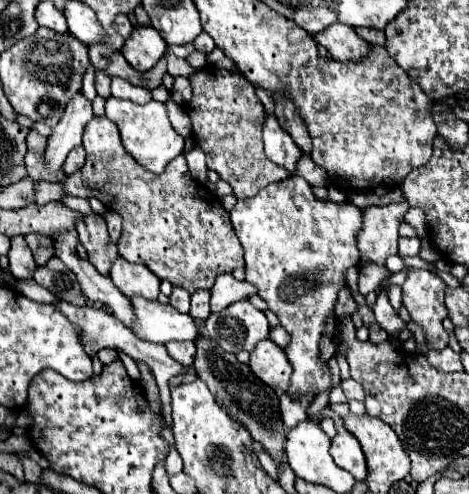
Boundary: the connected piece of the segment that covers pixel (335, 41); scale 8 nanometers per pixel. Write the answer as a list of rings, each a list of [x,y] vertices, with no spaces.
[[[334,23],[326,27],[322,33],[314,35],[314,39],[318,45],[326,47],[330,57],[336,61],[360,59],[370,49],[370,45],[364,39],[360,39],[350,25],[342,25],[342,23]]]

